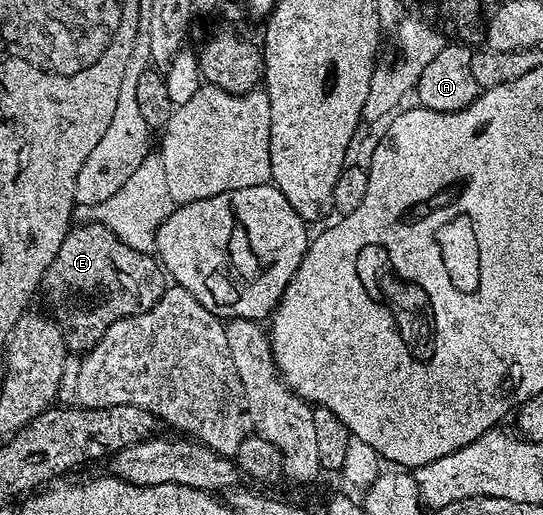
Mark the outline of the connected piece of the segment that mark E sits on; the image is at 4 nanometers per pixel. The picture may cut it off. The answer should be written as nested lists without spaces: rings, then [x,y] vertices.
[[[77,224],[68,230],[66,239],[62,239],[62,247],[58,247],[58,255],[54,255],[42,282],[42,297],[44,293],[44,301],[49,305],[47,308],[64,332],[64,341],[69,350],[73,354],[78,353],[77,355],[84,355],[94,348],[106,329],[116,320],[138,315],[154,307],[166,288],[166,274],[152,253],[143,253],[130,247],[121,237],[115,237],[105,225],[91,224]]]

